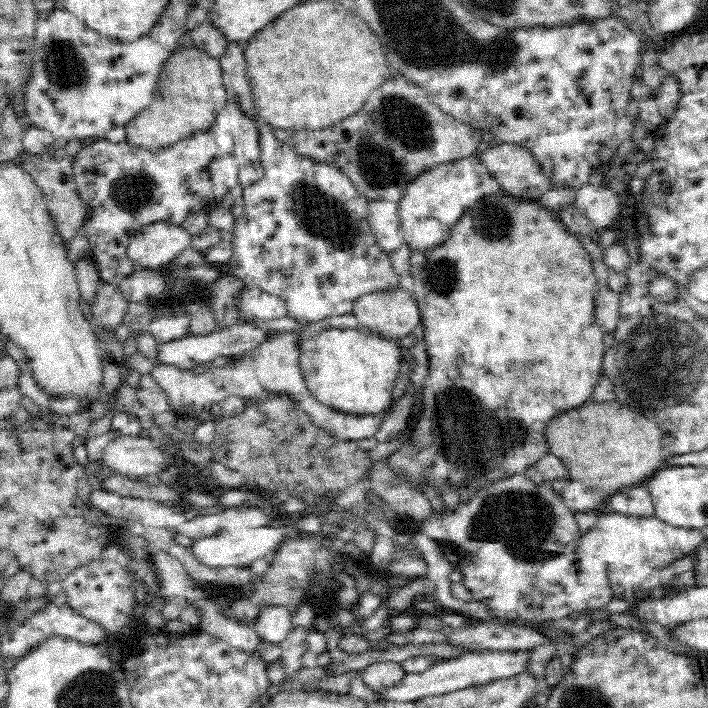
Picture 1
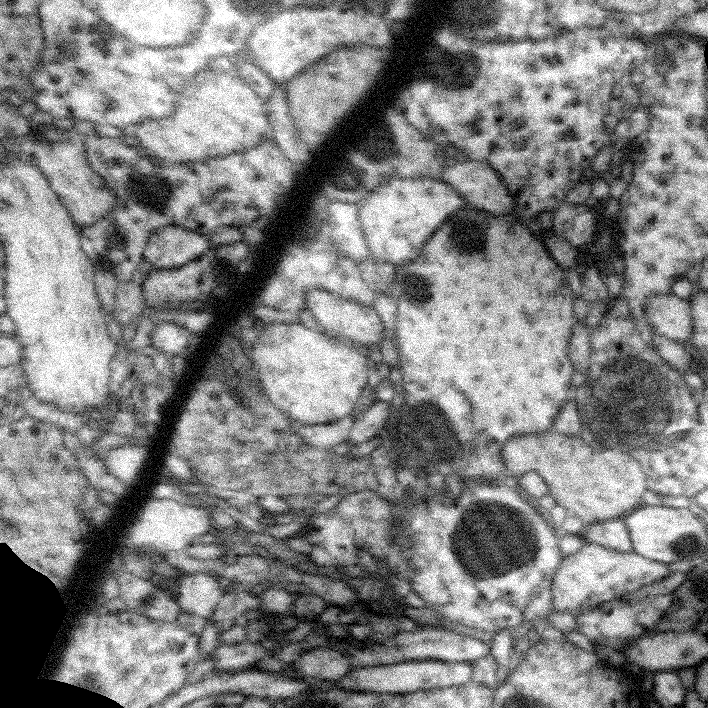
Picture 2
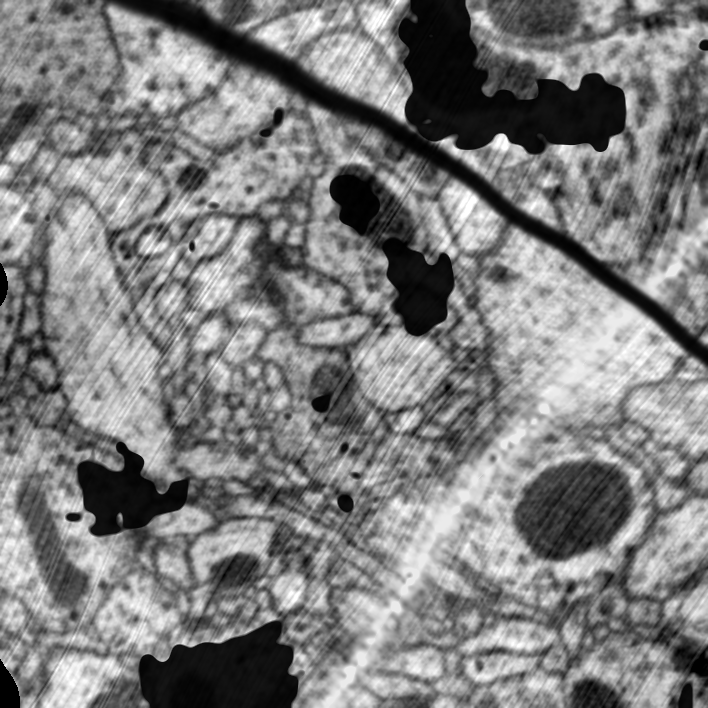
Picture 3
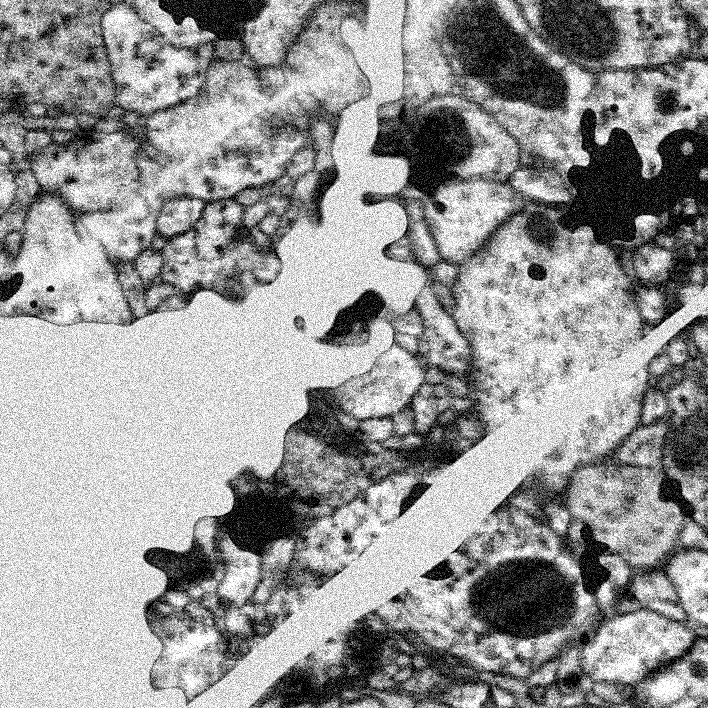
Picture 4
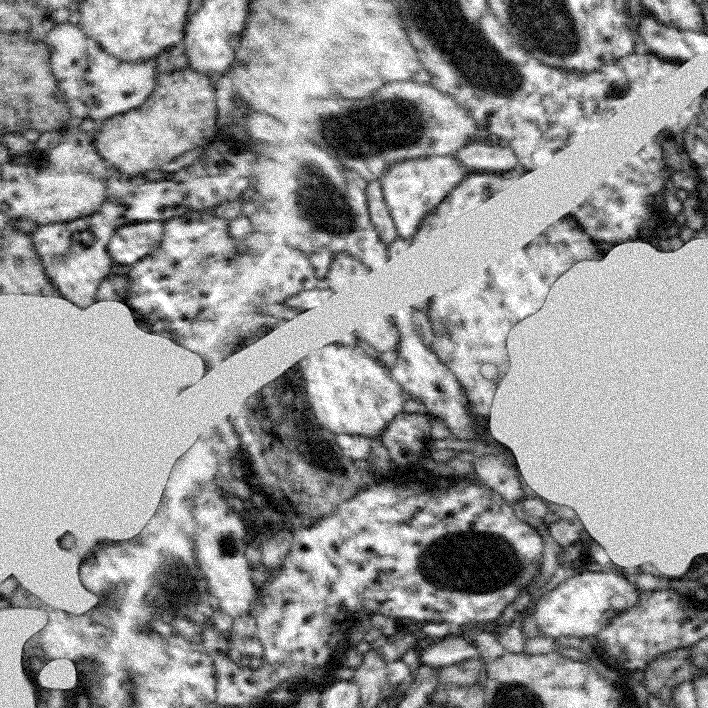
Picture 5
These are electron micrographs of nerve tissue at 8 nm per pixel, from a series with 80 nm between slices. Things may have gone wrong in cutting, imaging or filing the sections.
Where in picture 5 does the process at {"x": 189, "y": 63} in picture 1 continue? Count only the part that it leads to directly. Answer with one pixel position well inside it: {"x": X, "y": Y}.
{"x": 180, "y": 114}

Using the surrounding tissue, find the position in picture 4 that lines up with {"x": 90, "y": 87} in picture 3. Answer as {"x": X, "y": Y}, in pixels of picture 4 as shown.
{"x": 80, "y": 87}

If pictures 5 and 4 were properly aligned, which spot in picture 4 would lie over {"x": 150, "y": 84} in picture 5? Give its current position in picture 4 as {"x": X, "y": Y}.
{"x": 199, "y": 76}

